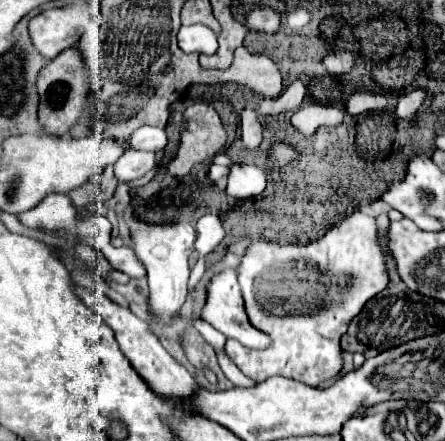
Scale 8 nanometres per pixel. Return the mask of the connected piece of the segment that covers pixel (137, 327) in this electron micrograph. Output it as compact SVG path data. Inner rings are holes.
M76 288L78 296L114 330L116 340L120 344L122 354L132 362L134 370L140 372L140 376L148 382L148 386L164 396L172 396L172 398L184 398L184 396L192 396L194 390L198 388L196 380L188 374L188 370L184 366L180 366L160 344L160 340L150 332L148 324L140 318L136 318L128 308L120 308L116 306L112 300L108 300L104 294L96 294L92 290L84 290L84 288Z

